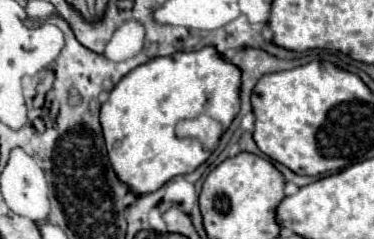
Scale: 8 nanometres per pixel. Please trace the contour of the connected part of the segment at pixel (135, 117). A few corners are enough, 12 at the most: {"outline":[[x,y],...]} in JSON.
{"outline":[[212,45],[130,71],[100,111],[138,195],[210,157],[176,123],[230,125],[240,67]]}

